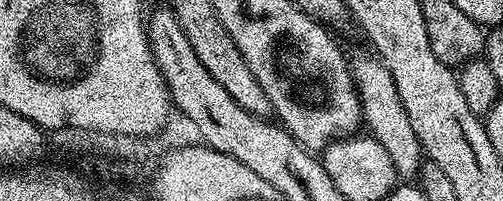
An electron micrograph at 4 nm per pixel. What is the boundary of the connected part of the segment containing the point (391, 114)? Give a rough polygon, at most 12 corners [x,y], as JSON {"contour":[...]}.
{"contour":[[374,55],[350,59],[362,123],[414,179],[423,149],[394,80]]}

